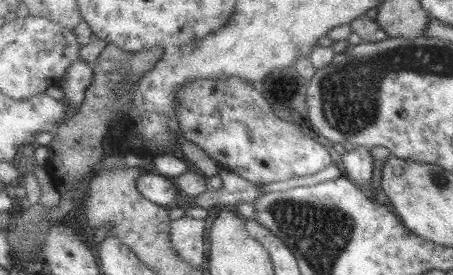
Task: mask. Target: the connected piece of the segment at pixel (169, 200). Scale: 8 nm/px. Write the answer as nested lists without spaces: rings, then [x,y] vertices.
[[[154,171],[143,172],[138,177],[137,185],[142,196],[164,206],[176,206],[179,188],[177,188],[173,179]]]

